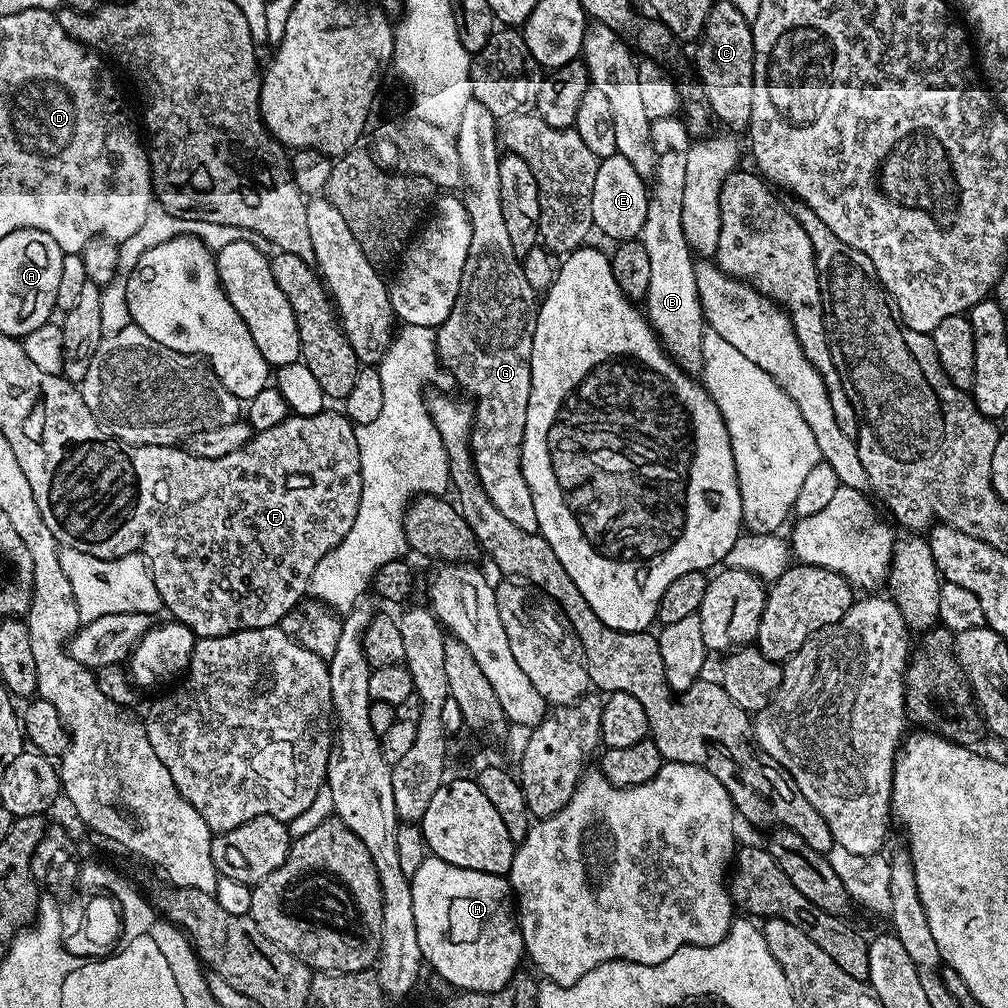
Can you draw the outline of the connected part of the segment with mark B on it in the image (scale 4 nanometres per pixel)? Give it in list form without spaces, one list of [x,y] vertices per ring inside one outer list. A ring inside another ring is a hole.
[[[679,115],[658,118],[650,126],[650,142],[656,155],[654,181],[650,186],[648,197],[648,213],[638,239],[646,246],[646,254],[650,257],[650,290],[646,297],[646,315],[648,323],[660,338],[660,344],[672,361],[689,374],[696,374],[703,369],[704,355],[702,342],[706,331],[706,321],[702,302],[698,298],[698,282],[694,278],[695,261],[692,248],[686,242],[686,234],[682,230],[682,194],[686,190],[686,154],[690,154],[690,146],[694,143],[688,125]]]

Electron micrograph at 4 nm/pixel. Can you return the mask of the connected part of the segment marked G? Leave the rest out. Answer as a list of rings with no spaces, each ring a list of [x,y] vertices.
[[[471,100],[466,102],[466,110],[462,110],[462,118],[460,124],[454,130],[454,139],[456,149],[460,155],[460,175],[462,177],[463,187],[468,187],[468,196],[463,197],[464,205],[468,208],[468,221],[470,222],[470,230],[472,237],[470,238],[470,250],[466,254],[466,266],[462,270],[462,282],[458,286],[458,298],[454,298],[454,306],[450,310],[450,314],[446,318],[446,322],[442,322],[436,329],[436,353],[440,356],[440,362],[447,368],[453,381],[457,385],[461,384],[465,388],[467,395],[474,401],[474,419],[472,422],[472,461],[476,467],[478,478],[482,482],[482,490],[486,490],[486,494],[490,498],[490,502],[494,502],[494,506],[498,506],[498,510],[502,510],[502,514],[506,514],[506,518],[510,518],[510,522],[514,522],[514,526],[522,526],[522,530],[527,532],[539,532],[538,514],[534,514],[534,502],[530,494],[530,486],[526,486],[526,478],[522,474],[522,442],[524,441],[524,431],[526,430],[526,410],[530,402],[530,350],[534,346],[534,326],[536,325],[536,309],[538,307],[538,289],[530,286],[530,282],[526,282],[526,274],[524,273],[524,265],[521,257],[514,254],[514,248],[510,246],[510,233],[506,231],[506,221],[502,219],[502,198],[500,197],[500,183],[498,182],[498,166],[500,165],[501,153],[496,152],[498,149],[498,117],[490,114],[490,110],[486,110],[486,106],[482,106],[482,102]]]

